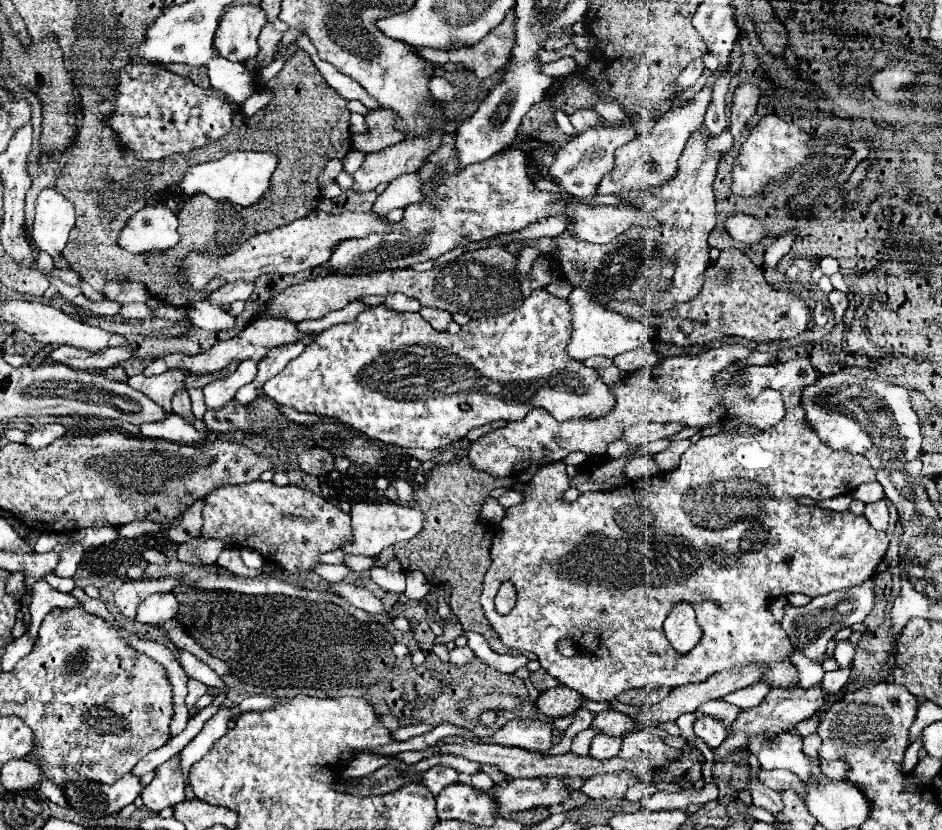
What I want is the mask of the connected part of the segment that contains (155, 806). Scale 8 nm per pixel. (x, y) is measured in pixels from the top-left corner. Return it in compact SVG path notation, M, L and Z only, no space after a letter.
M174 755L164 765L156 767L154 779L142 791L142 801L152 811L162 811L176 803L186 801L186 779L180 767L180 755Z

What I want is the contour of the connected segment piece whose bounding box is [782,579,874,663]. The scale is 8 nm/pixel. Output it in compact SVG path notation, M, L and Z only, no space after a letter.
M868 579L862 585L858 585L856 589L850 589L850 591L832 591L828 595L812 599L804 607L786 605L782 627L788 633L788 637L790 637L790 641L794 645L794 651L804 653L810 661L816 663L826 653L826 645L834 637L836 631L840 631L844 627L850 627L854 623L860 623L872 611L872 607L874 607L872 587L874 587L874 581Z

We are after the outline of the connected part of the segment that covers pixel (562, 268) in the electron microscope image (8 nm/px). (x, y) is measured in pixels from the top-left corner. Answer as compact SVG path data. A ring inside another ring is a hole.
M704 127L692 133L678 161L678 173L676 177L672 177L672 181L666 181L664 185L648 191L636 189L636 193L620 193L622 203L636 209L638 205L630 203L630 199L636 199L642 193L656 195L658 199L668 201L664 219L656 229L642 229L640 225L632 225L632 229L626 229L620 237L616 237L616 241L610 241L606 245L580 241L572 235L572 225L568 225L564 233L554 237L556 251L552 259L558 265L560 277L570 281L574 287L584 289L600 305L608 305L608 301L614 299L636 301L640 305L650 305L650 309L658 313L660 309L674 309L678 303L688 303L692 297L696 297L696 293L704 285L704 271L710 263L710 245L706 239L716 225L712 181L716 177L718 157L706 153L708 137L710 135L704 131ZM578 263L582 263L584 269L578 269ZM666 265L676 267L672 285L666 291L648 289L650 283L662 281L662 269Z

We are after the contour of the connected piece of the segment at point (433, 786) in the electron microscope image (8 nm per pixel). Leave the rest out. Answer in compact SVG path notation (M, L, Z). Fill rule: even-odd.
M436 765L432 767L430 771L424 773L424 785L434 793L438 795L440 789L448 787L448 785L454 785L458 781L458 773L452 769L452 767L444 767L444 765Z

